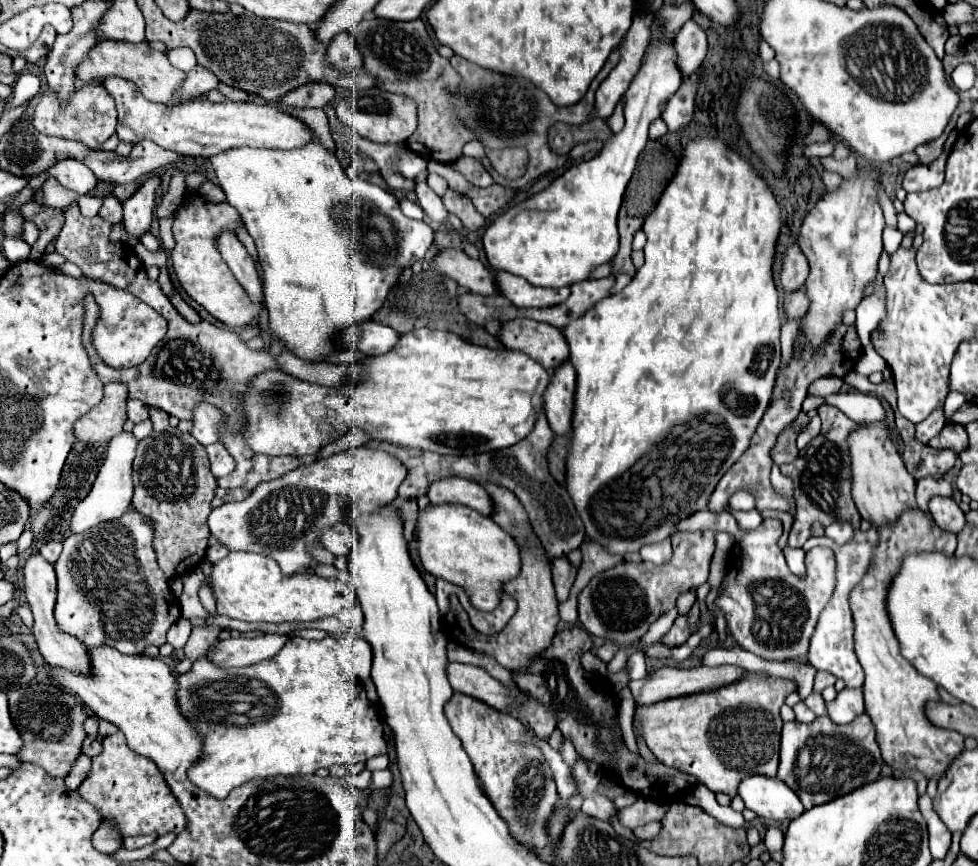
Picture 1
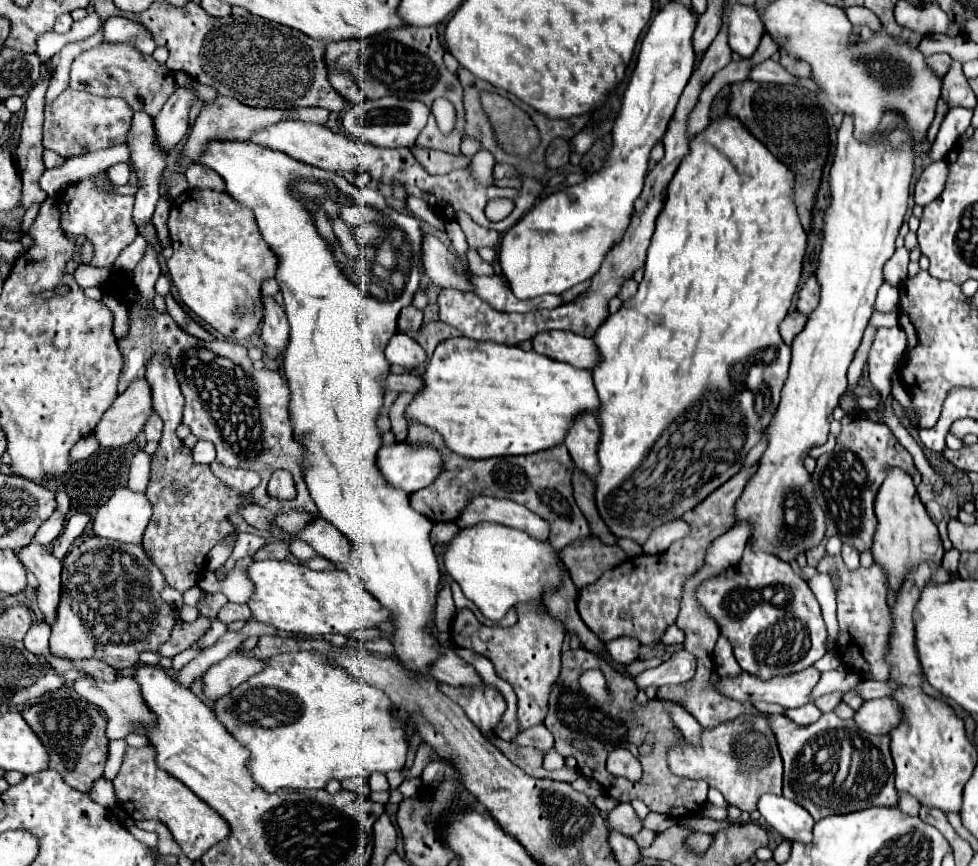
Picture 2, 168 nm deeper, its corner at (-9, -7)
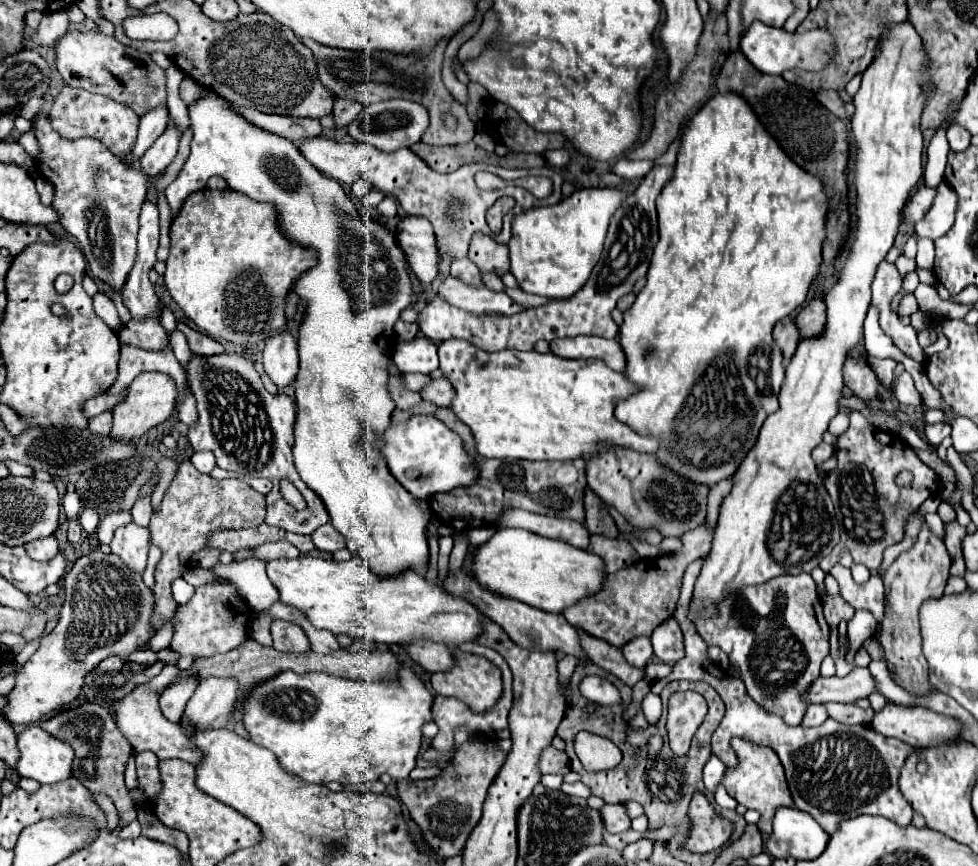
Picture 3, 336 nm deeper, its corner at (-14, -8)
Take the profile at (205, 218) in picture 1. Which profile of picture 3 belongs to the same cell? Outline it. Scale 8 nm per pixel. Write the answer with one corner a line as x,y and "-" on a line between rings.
203,189
189,195
171,223
169,237
171,251
165,271
169,295
203,333
217,341
229,341
235,345
261,343
279,333
287,323
285,299
289,291
305,271
317,265
315,249
293,243
281,233
273,203
255,201
231,189

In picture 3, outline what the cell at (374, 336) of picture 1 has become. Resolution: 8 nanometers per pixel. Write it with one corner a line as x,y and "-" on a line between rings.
423,335
413,341
397,343
393,349
393,363
403,373
433,373
439,367
437,345

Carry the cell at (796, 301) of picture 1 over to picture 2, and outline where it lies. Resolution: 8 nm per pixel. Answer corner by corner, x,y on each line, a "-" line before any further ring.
792,312
792,314
788,314
784,320
782,320
782,324
780,324
780,334
782,334
782,338
784,338
784,342
786,344
792,344
792,340
800,334
800,330
804,328
804,324
806,324
806,320
808,320
808,316
806,314
802,314
802,312

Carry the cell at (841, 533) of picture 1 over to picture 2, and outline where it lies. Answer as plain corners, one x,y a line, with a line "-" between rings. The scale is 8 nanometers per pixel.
848,544
842,546
842,558
844,558
844,562
846,562
848,568
858,568
858,566
860,566
860,552
854,550
854,548
848,546

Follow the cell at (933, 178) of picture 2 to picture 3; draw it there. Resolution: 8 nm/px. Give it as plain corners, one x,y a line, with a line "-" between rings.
919,185
917,191
907,199
907,205
903,207
901,223
915,225
917,221
921,221
933,203
933,197
935,197
935,189

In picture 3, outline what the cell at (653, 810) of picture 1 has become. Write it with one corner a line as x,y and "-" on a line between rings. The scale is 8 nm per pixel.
603,805
599,809
601,813
601,819
603,819
603,825
609,833
623,833
631,827
631,819
627,815
627,809
625,805

